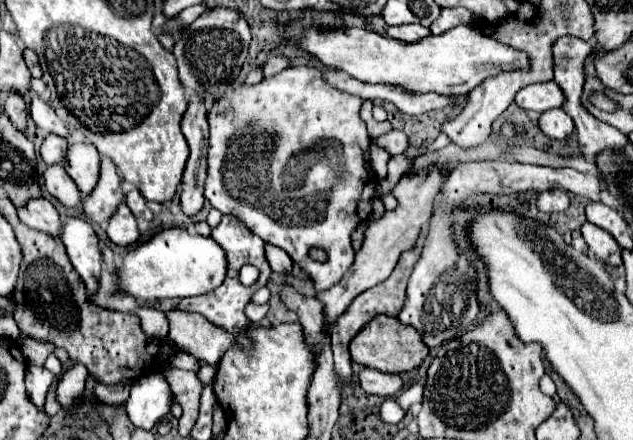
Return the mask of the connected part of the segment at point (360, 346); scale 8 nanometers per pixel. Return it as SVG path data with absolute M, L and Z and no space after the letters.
M386 314L374 316L372 322L368 322L358 332L358 336L354 336L350 342L352 362L380 372L388 372L388 374L398 374L398 372L408 372L412 368L418 368L426 358L426 354L428 354L428 348L422 344L422 338L416 332L416 328L402 324L400 320Z

